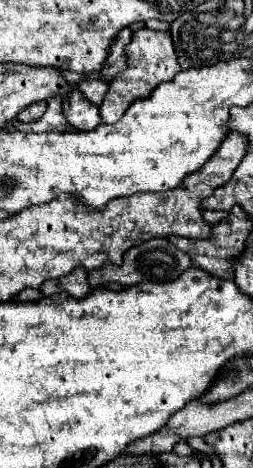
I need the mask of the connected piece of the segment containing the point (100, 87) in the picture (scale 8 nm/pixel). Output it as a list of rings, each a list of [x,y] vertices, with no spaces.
[[[85,78],[85,80],[81,80],[81,82],[77,84],[77,88],[79,88],[95,106],[101,106],[103,96],[105,96],[109,84],[103,82],[103,80],[99,80],[99,78]]]

